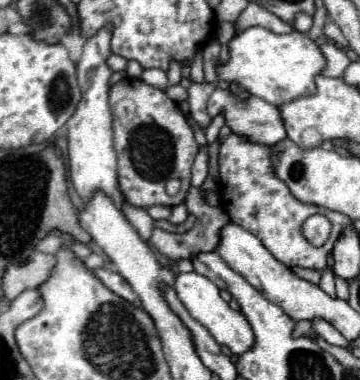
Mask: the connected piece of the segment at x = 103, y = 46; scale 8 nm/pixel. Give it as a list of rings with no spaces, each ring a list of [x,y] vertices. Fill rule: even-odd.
[[[103,28],[95,36],[91,36],[83,48],[83,56],[77,64],[77,76],[81,86],[81,102],[75,114],[67,120],[69,132],[69,176],[81,198],[89,198],[97,188],[103,190],[113,202],[121,208],[123,194],[117,184],[117,158],[113,150],[113,130],[111,130],[111,108],[109,108],[109,76],[105,60],[111,54],[109,48],[111,30]]]

